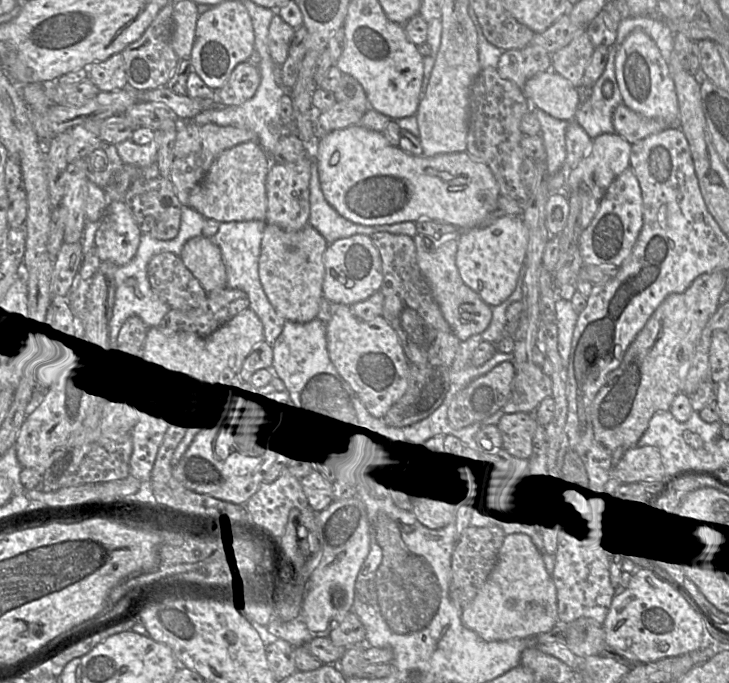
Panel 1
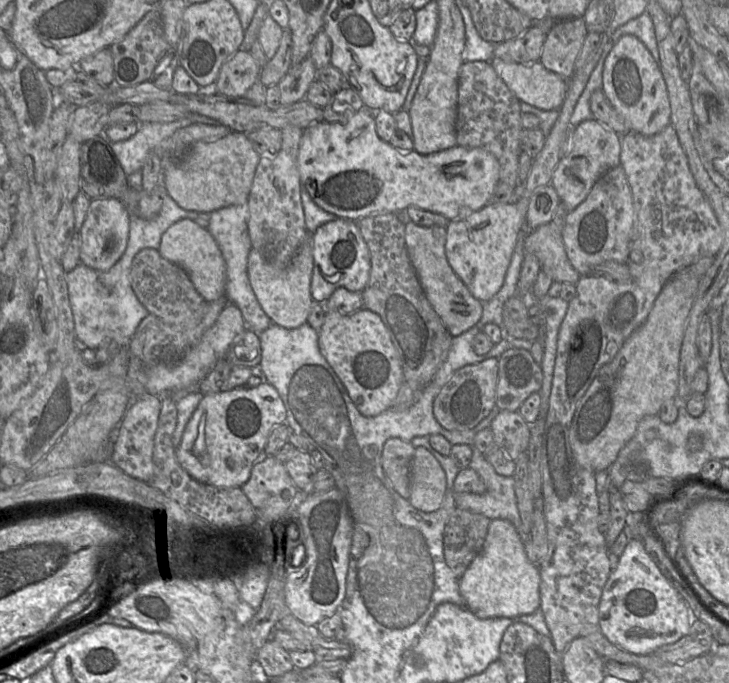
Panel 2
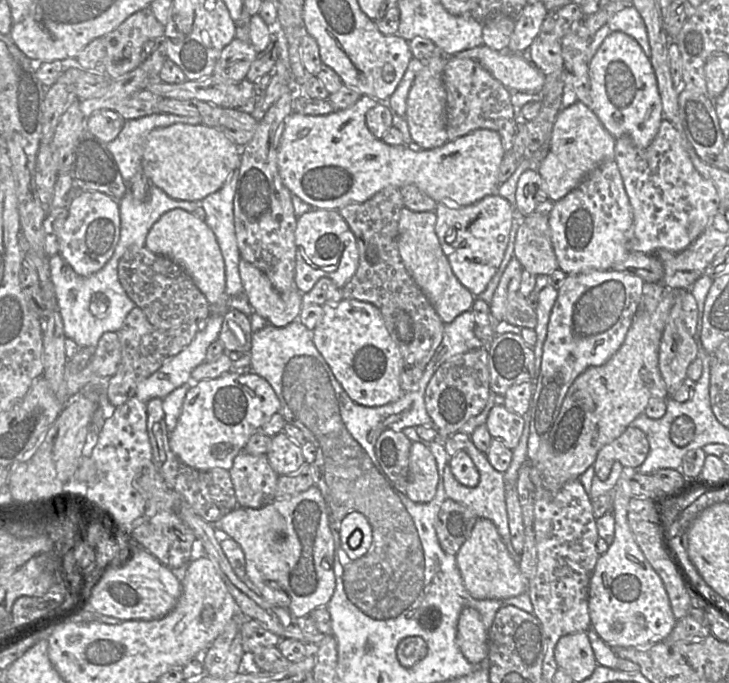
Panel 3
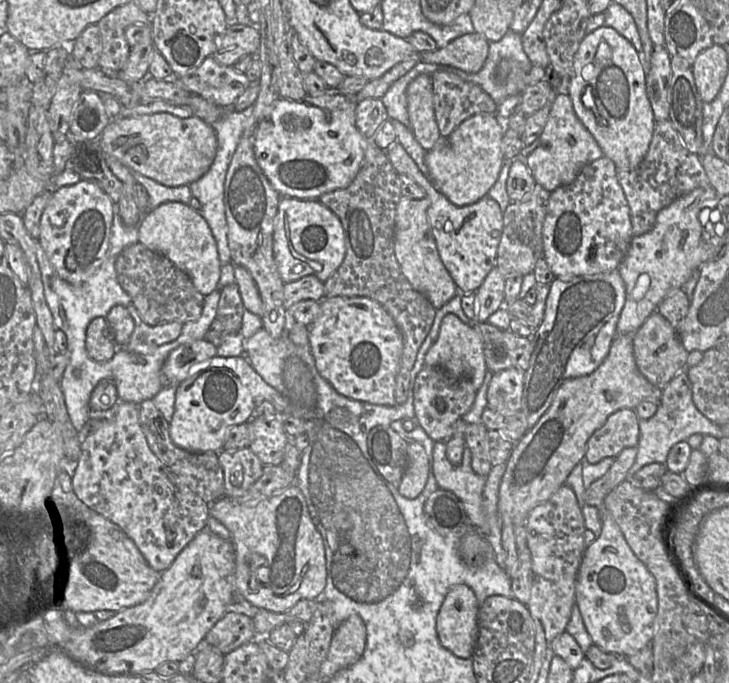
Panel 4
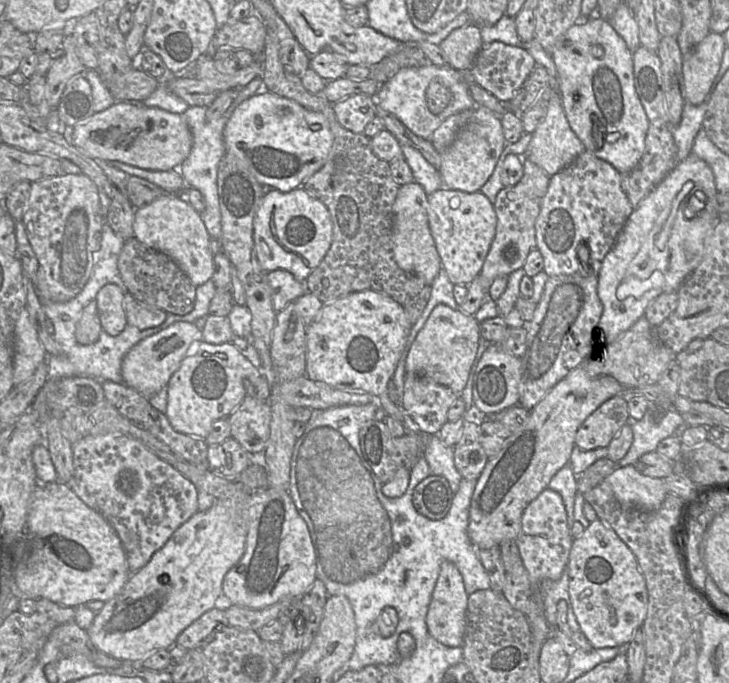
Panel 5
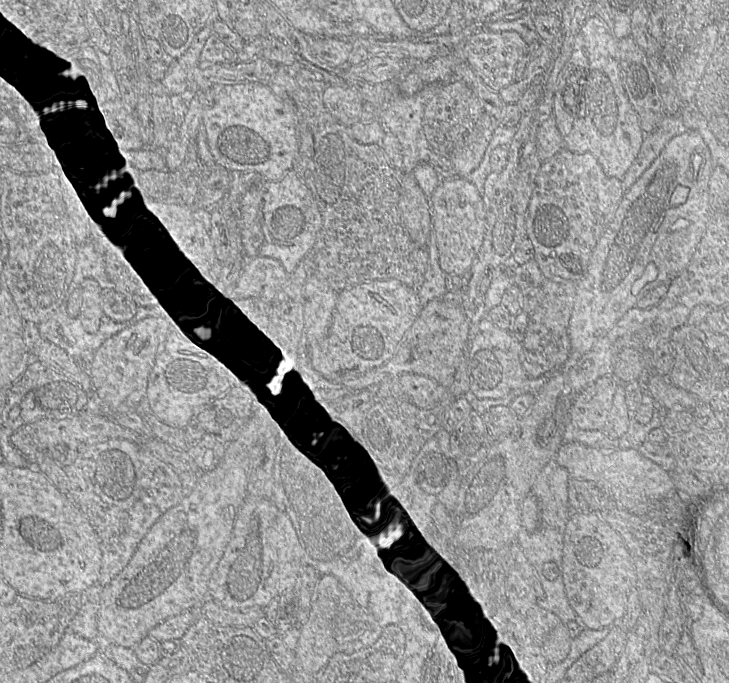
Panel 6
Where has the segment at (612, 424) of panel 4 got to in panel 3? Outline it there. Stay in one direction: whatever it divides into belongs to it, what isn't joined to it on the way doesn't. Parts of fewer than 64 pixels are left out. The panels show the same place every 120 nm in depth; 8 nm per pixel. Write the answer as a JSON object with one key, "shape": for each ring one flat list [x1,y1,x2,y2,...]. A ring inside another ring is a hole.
{"shape":[[630,425,618,438,599,450,593,467,596,475,601,480,606,480,615,462,620,462,623,469,637,470,648,453,649,442,646,434]]}

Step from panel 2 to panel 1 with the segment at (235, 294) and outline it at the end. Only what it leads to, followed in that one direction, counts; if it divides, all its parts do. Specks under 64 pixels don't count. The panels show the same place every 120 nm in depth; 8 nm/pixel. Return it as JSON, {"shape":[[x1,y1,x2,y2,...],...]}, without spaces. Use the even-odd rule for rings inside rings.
{"shape":[[264,221,222,222,217,233,210,239,220,253,224,268,224,292,242,292,249,300,248,309,258,318,264,334,264,342,272,347,283,330,285,320,278,315,263,291,259,279,261,241,266,228]]}

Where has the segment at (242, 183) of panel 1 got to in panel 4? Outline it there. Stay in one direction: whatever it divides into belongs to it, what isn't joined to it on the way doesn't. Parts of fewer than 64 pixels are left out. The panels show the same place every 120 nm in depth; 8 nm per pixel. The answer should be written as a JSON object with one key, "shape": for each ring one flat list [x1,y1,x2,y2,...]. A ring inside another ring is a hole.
{"shape":[[167,112,113,118,98,141,105,155,111,155,131,170,170,187,189,185,200,179,212,165,218,148,216,133,209,123,195,115,180,118]]}

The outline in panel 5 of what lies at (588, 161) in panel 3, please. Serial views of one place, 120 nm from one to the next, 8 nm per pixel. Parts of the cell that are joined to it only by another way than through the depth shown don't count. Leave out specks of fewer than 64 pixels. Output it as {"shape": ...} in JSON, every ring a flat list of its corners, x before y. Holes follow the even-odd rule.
{"shape":[[555,91,544,119,532,134,525,157,551,177,585,151,585,146,568,123,562,98]]}

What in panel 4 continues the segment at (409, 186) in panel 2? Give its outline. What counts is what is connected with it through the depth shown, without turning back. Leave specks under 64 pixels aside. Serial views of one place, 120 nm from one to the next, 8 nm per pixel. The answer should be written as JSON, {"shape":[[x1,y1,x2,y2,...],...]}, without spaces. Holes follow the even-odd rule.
{"shape":[[412,55,397,63,381,77,369,80,364,88,352,97,350,102,335,109,323,109,304,101,294,101,281,97,271,113,259,123,254,143,256,160,274,189,282,196,318,200,325,193,348,187,360,170,369,143,369,140,361,134,356,126,357,104,366,98,381,99,392,83,419,62,421,62,419,57],[480,113,464,120,453,132,442,137,425,154,431,181,454,205,470,205,487,196,504,163,503,120,495,114]]}

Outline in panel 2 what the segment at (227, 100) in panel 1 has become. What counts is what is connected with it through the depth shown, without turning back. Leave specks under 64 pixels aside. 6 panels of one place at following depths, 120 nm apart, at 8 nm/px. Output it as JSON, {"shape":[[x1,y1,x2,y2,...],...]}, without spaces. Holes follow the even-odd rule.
{"shape":[[239,49,221,66,215,90,225,96,244,97,259,79,260,69,250,52]]}

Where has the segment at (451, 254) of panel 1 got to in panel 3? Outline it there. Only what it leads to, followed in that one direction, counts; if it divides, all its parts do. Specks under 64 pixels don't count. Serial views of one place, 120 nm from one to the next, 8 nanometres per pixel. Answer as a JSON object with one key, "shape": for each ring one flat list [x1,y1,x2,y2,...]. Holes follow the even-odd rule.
{"shape":[[404,206,400,212,398,244,401,259,407,271,428,298,441,320,446,324,452,322,461,313,472,310,476,297,460,283,450,266,447,257,443,253,435,231,436,219,435,212,414,212]]}

